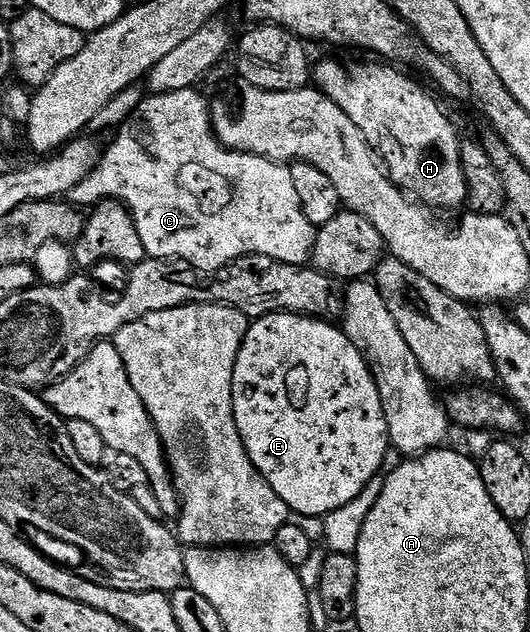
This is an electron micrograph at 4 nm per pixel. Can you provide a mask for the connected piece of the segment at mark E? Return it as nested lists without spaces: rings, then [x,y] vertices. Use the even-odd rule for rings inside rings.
[[[272,312],[269,316],[257,317],[251,323],[250,329],[246,331],[244,342],[240,346],[240,354],[236,358],[236,366],[232,374],[232,402],[234,403],[234,417],[240,438],[246,447],[246,453],[251,462],[256,466],[256,470],[276,490],[276,494],[290,509],[291,513],[302,516],[319,516],[325,518],[331,512],[340,510],[348,506],[356,497],[363,495],[370,484],[370,479],[382,468],[382,463],[386,460],[386,448],[391,447],[390,431],[384,418],[382,409],[382,399],[378,393],[378,387],[374,381],[374,376],[370,373],[370,365],[356,350],[356,346],[346,337],[345,331],[341,327],[333,328],[326,324],[325,319],[311,318],[308,316],[295,316],[292,312]]]

